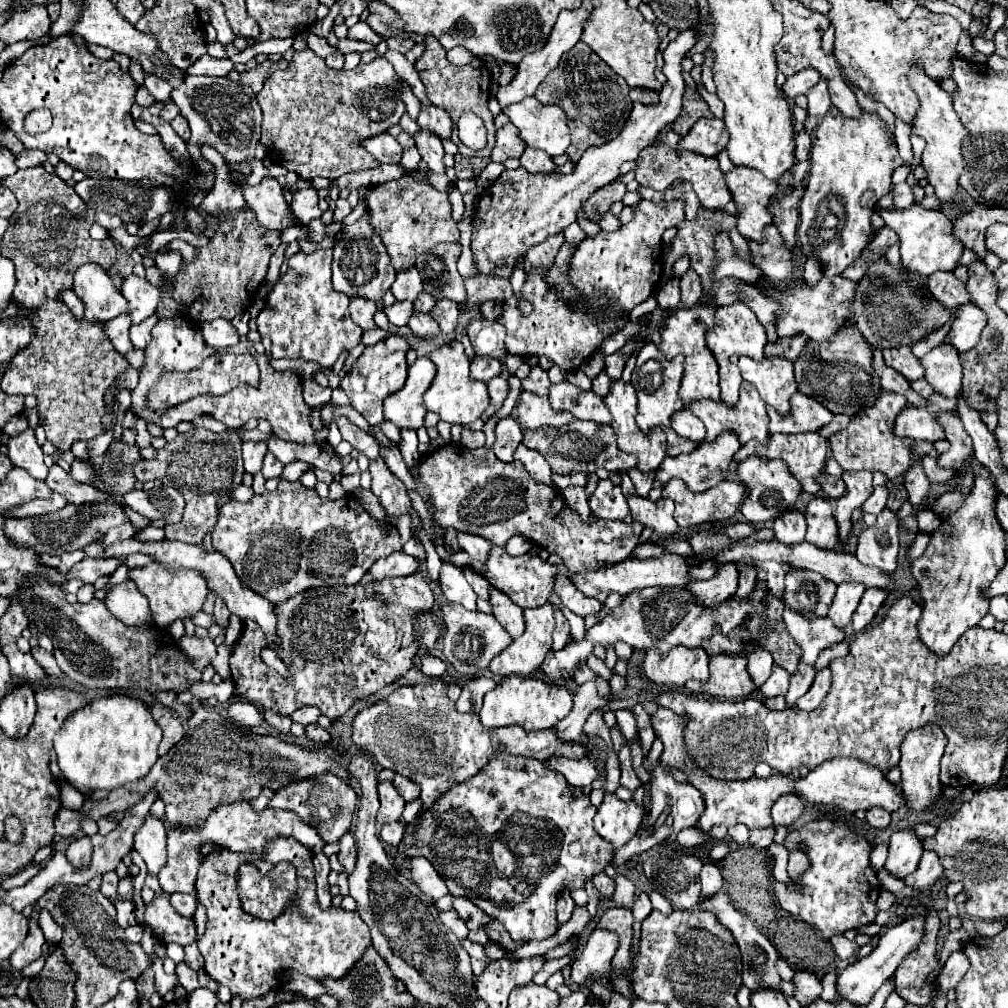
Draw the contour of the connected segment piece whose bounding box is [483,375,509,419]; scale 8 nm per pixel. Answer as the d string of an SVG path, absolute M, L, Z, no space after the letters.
M493 377L493 379L489 379L487 381L487 387L489 387L489 395L491 395L491 403L489 403L489 407L485 409L485 413L483 413L483 419L489 419L489 417L493 417L495 413L497 413L497 409L503 405L503 401L505 401L505 397L507 397L507 393L509 393L509 383L507 383L507 379L505 377Z

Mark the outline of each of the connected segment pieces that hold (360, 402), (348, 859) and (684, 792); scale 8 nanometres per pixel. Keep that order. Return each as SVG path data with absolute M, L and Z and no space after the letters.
M389 335L387 339L365 347L363 355L355 361L353 369L341 379L341 389L347 393L353 409L357 409L371 425L379 425L383 421L383 401L389 393L397 393L401 385L405 385L405 373L409 369L407 355L409 343L403 335Z
M345 833L341 837L341 841L339 841L339 847L341 847L341 851L337 855L339 857L339 863L345 867L343 869L345 873L351 873L353 871L353 865L357 861L357 843L353 839L353 833Z
M659 765L649 773L652 801L649 811L649 829L653 833L653 821L669 807L669 815L673 817L673 827L667 841L675 841L681 829L693 827L697 823L699 813L703 811L703 797L693 785L675 781L673 775L663 771Z

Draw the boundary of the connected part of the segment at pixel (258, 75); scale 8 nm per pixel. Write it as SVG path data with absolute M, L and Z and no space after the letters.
M281 59L281 61L277 61L277 63L273 63L273 61L263 61L263 63L259 63L255 69L251 69L251 71L243 71L241 73L241 83L247 83L251 89L253 89L253 93L259 93L261 89L263 89L263 83L265 83L265 79L267 79L267 75L269 73L273 73L275 69L287 69L287 61L285 59Z

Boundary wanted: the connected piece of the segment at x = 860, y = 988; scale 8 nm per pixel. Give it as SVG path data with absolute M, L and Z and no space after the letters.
M925 913L923 915L911 915L907 919L903 919L901 923L889 927L877 941L877 947L859 959L859 963L855 965L847 965L843 971L839 971L837 977L837 993L841 997L845 997L847 1001L851 1001L853 1005L867 1005L871 1001L871 997L875 995L875 991L885 983L885 979L889 979L895 969L899 967L899 963L905 959L905 955L909 955L919 943L921 937L925 937Z

